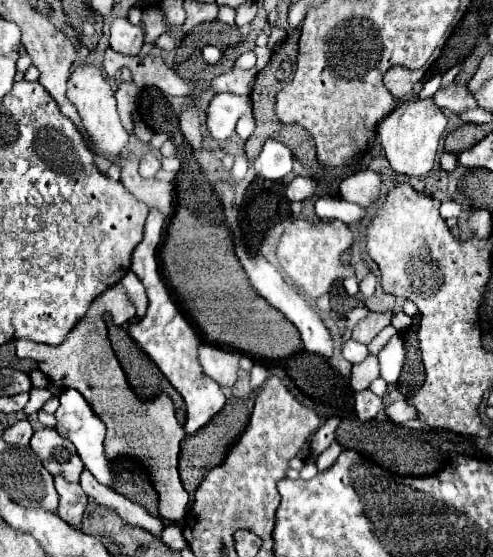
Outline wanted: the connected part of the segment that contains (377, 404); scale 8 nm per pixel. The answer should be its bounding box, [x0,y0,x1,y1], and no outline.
[356,390,382,420]

